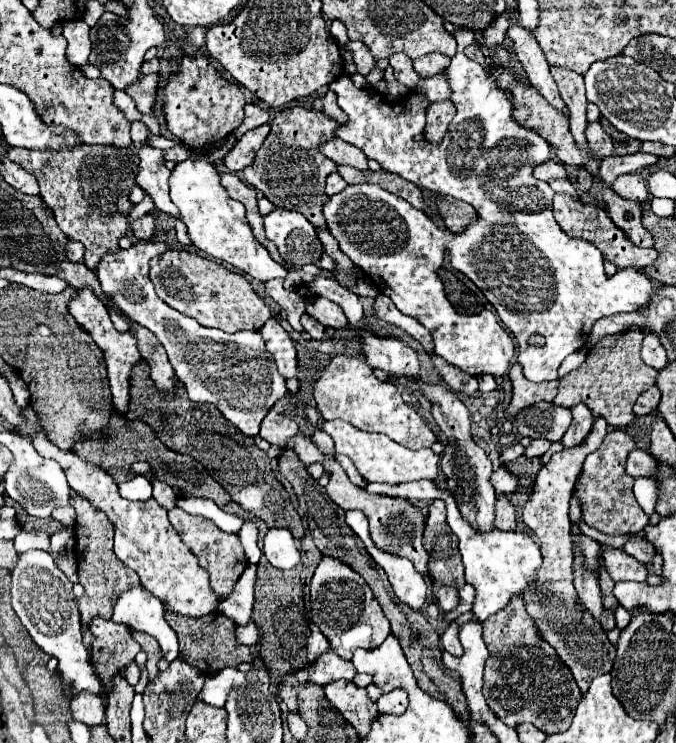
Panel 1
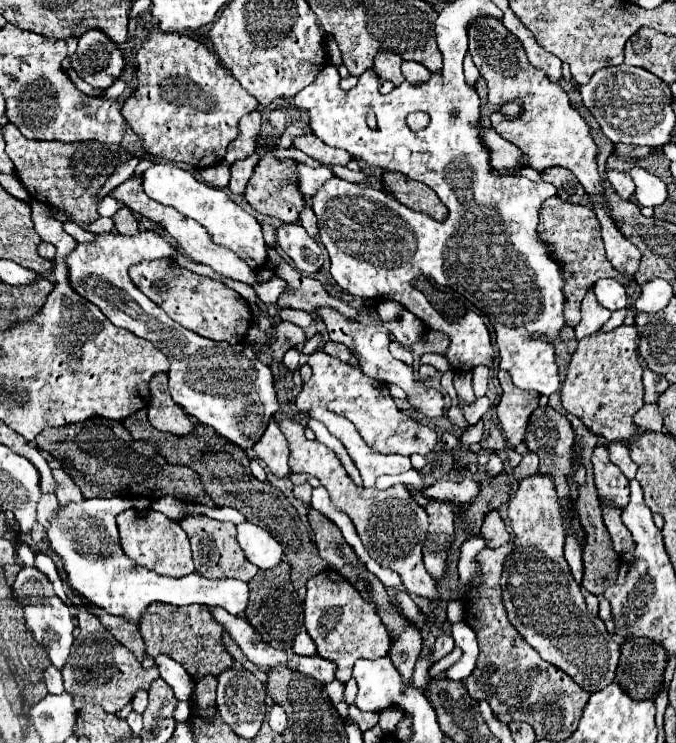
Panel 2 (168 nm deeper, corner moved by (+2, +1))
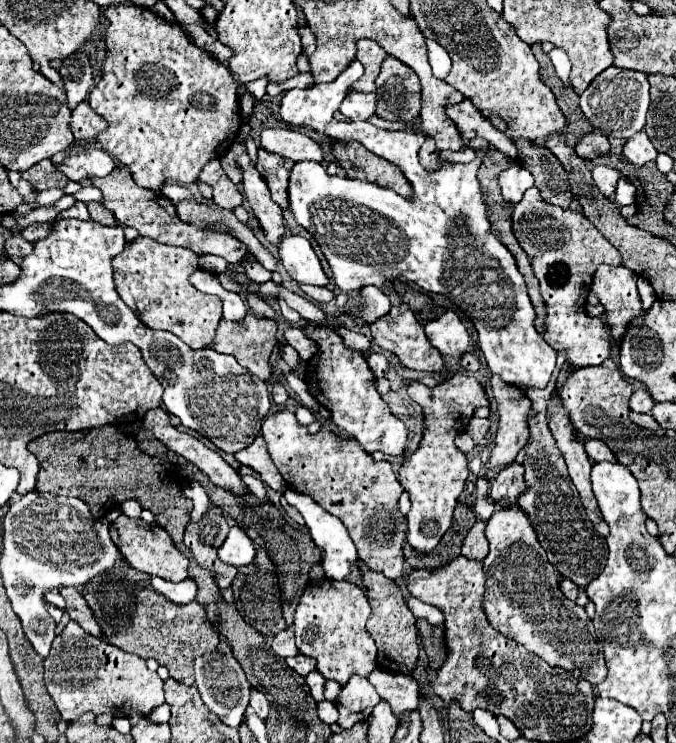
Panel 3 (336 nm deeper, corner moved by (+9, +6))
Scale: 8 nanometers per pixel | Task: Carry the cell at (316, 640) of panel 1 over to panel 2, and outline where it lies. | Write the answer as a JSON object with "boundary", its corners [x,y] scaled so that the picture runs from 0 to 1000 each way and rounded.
{"boundary":[[[444,851],[444,853],[435,859],[432,875],[435,875],[441,883],[467,883],[464,864],[459,861],[459,856],[456,856],[453,851]]]}

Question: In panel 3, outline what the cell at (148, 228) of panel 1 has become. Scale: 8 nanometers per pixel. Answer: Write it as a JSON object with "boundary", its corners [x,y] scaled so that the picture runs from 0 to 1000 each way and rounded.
{"boundary":[[[129,273],[129,281],[132,281],[132,292],[149,303],[164,303],[170,306],[173,303],[173,295],[170,289],[164,289],[164,284],[158,284],[158,279],[152,279],[152,273]]]}

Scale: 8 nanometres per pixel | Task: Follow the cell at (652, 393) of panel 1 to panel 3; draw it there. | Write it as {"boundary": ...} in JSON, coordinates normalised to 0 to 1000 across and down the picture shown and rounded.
{"boundary":[[[933,553],[930,564],[933,564],[936,569],[942,569],[945,575],[954,575],[954,577],[963,577],[963,580],[975,577],[975,569],[969,569],[966,559],[960,559],[960,556],[939,556],[939,553]]]}

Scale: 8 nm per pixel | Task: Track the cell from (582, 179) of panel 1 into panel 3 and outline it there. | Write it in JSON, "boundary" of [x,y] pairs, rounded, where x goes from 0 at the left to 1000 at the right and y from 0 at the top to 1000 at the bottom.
{"boundary":[[[774,190],[765,217],[791,238],[791,252],[800,257],[803,271],[812,276],[827,276],[833,281],[842,279],[848,260],[839,233],[812,201],[800,201],[783,190]]]}

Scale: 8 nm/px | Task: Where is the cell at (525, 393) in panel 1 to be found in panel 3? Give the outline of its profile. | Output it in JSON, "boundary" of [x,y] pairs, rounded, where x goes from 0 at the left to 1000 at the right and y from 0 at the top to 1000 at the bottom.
{"boundary":[[[738,505],[726,507],[726,524],[738,556],[738,577],[732,588],[732,602],[726,607],[726,626],[738,629],[759,623],[765,607],[777,602],[783,591],[780,553],[786,550],[786,540],[774,532],[768,521],[744,515]]]}

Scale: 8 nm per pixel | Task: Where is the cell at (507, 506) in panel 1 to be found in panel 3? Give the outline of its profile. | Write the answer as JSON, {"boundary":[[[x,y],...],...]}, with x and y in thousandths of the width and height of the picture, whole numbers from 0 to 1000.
{"boundary":[[[703,701],[703,707],[697,709],[697,715],[691,717],[688,728],[685,728],[685,747],[691,747],[694,752],[714,752],[720,747],[723,736],[720,736],[720,723],[717,723],[717,704]]]}

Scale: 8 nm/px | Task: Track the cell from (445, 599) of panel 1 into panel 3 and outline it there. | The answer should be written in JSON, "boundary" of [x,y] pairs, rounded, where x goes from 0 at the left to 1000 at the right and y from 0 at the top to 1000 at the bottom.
{"boundary":[[[410,553],[392,561],[386,585],[395,594],[395,607],[419,639],[422,650],[436,661],[460,666],[481,688],[501,696],[513,709],[531,752],[549,766],[564,769],[581,782],[599,782],[599,723],[602,699],[590,688],[590,669],[596,655],[584,642],[575,620],[555,620],[537,602],[516,591],[513,599],[501,599],[496,580],[487,575],[457,585],[433,553]]]}

